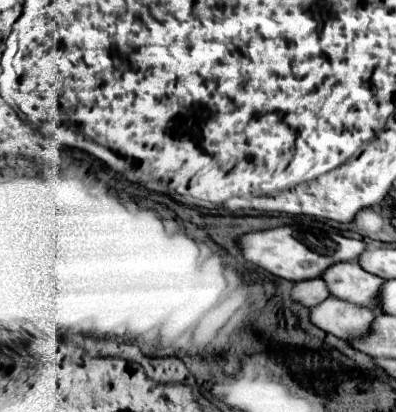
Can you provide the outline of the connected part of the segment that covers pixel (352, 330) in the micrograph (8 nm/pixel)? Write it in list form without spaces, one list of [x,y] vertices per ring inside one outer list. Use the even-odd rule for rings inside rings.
[[[324,299],[322,303],[318,303],[318,307],[310,307],[310,321],[320,327],[326,333],[332,333],[340,339],[354,339],[358,335],[366,335],[368,333],[368,325],[374,319],[374,311],[366,311],[366,307],[354,307],[354,303],[346,303],[342,299]]]

